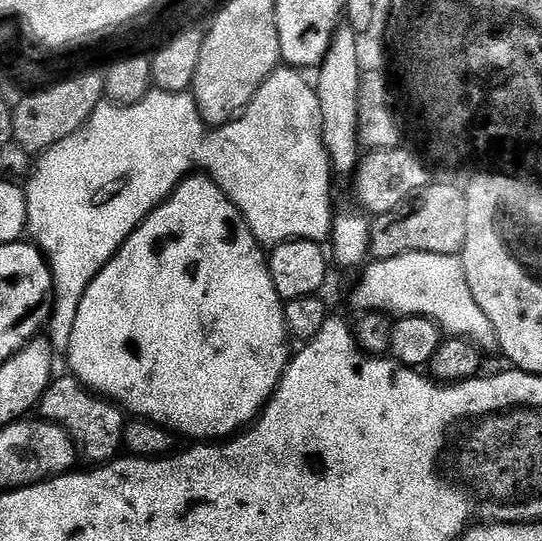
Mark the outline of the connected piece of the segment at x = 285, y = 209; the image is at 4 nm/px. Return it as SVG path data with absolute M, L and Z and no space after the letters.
M279 67L274 70L273 73L270 74L269 79L265 81L261 85L260 88L256 91L256 95L252 100L250 100L250 104L246 106L244 112L235 117L232 121L227 121L225 125L220 125L217 127L211 127L203 121L202 116L200 115L200 111L198 110L198 105L194 101L193 96L189 92L185 93L164 93L161 91L152 91L146 96L144 99L140 99L134 105L120 105L117 106L113 103L103 103L96 107L96 111L92 111L92 115L87 119L84 124L77 129L72 135L68 135L68 139L64 139L60 143L56 143L52 146L51 149L47 149L45 153L41 154L37 158L38 166L34 169L34 174L30 177L30 182L25 182L24 188L26 190L26 202L28 203L28 219L26 220L26 227L31 237L33 244L37 245L39 249L42 250L42 256L46 258L46 262L50 265L50 272L54 274L54 295L52 298L52 308L50 311L50 320L49 324L53 325L62 325L65 326L67 330L72 327L76 327L76 311L80 311L80 299L84 299L84 291L88 291L88 287L92 283L92 279L96 279L96 275L102 270L103 267L107 265L108 262L112 260L112 258L116 255L116 251L120 248L123 243L128 239L128 235L132 235L132 231L136 231L136 227L139 223L144 220L150 212L155 209L155 207L160 204L162 201L165 201L167 197L170 196L170 192L180 184L181 181L185 181L187 177L191 176L195 171L201 171L203 174L209 176L211 181L215 181L217 185L225 191L228 196L230 196L230 201L232 203L236 203L236 207L245 215L246 222L250 224L250 230L254 232L254 238L258 240L259 245L263 247L273 246L275 243L281 243L283 241L292 241L295 239L301 239L304 241L317 241L319 243L325 242L331 236L332 233L332 212L330 213L330 177L332 178L332 166L330 163L330 156L328 155L328 151L326 150L326 145L322 142L322 116L320 115L320 103L318 102L318 95L313 84L310 85L305 81L302 77L303 74L299 72L297 68L294 67Z

